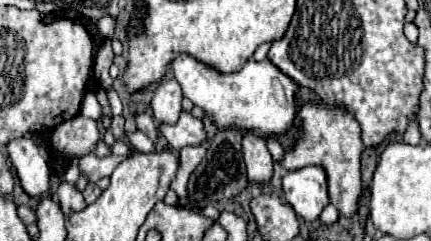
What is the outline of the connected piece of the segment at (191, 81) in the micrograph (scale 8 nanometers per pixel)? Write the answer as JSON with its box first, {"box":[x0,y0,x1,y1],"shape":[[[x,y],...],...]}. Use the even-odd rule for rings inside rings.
{"box":[171,54,299,138],"shape":[[[179,54],[171,62],[171,72],[175,80],[181,84],[183,94],[195,106],[203,108],[205,114],[213,118],[217,128],[235,126],[241,132],[253,130],[257,136],[267,138],[285,132],[293,124],[295,92],[299,86],[293,80],[289,80],[279,68],[275,68],[269,60],[249,60],[239,72],[223,74],[189,54]]]}

